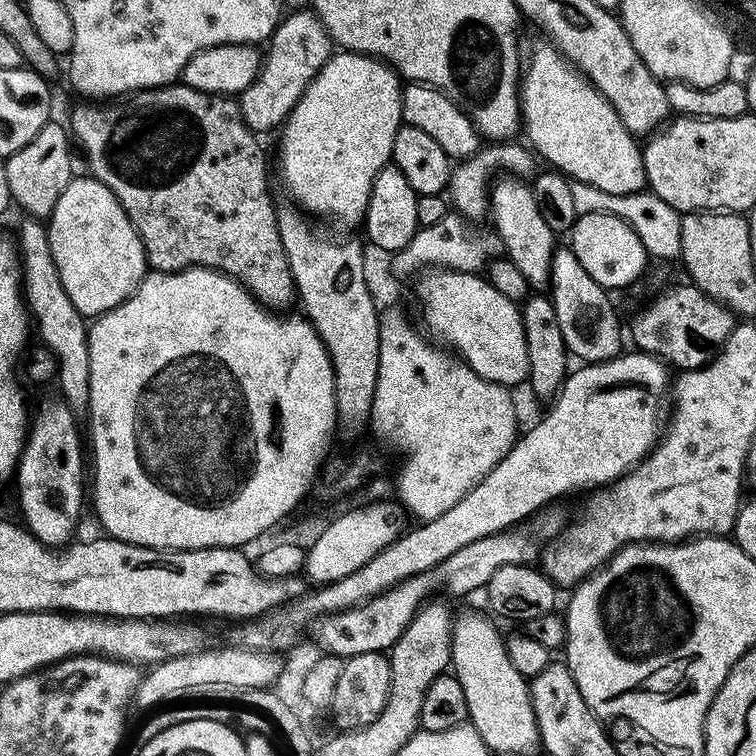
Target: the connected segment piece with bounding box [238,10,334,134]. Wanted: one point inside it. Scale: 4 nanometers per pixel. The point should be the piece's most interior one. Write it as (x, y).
(301, 45)

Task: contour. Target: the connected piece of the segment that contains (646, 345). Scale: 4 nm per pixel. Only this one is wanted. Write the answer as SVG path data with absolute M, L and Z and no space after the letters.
M683 282L677 288L668 288L649 308L644 308L632 324L632 340L641 352L658 356L677 369L701 368L709 360L715 360L724 343L732 336L737 317L729 308L697 288L691 282Z

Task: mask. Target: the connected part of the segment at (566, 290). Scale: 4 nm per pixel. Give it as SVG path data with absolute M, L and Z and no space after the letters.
M560 246L554 254L551 262L551 282L550 299L555 306L558 325L562 331L567 351L581 363L600 363L602 361L612 360L614 357L621 355L624 346L622 346L622 330L620 320L616 310L609 298L611 296L607 289L604 289L600 283L596 282L590 274L586 273L582 264L575 258L571 247Z

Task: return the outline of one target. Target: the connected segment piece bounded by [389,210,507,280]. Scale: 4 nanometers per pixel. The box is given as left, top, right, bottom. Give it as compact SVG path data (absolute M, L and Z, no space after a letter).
M450 210L440 222L417 229L411 242L391 255L389 260L393 276L398 280L406 280L414 274L421 275L428 269L437 268L476 274L483 271L487 264L507 257L505 242L495 229L474 230L470 234L468 227L470 226L465 217L455 210Z

